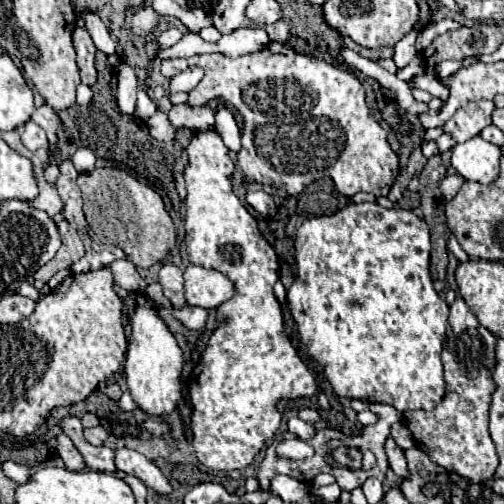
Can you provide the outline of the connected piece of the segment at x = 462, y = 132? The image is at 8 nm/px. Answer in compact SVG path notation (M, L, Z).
M481 99L481 101L471 101L465 107L461 107L445 125L435 127L435 129L427 129L425 131L425 139L439 139L441 133L449 133L455 141L467 141L475 135L479 135L485 127L491 125L491 113L495 109L495 103L489 99Z

